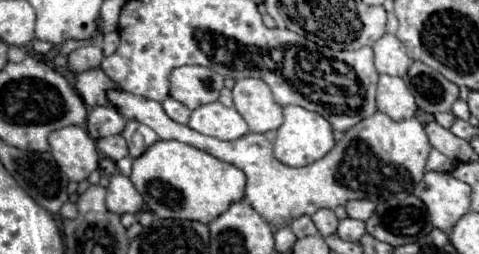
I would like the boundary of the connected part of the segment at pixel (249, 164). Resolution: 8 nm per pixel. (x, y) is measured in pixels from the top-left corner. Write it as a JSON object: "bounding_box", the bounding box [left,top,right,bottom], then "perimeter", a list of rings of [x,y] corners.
{"bounding_box":[108,90,432,228],"perimeter":[[[112,90],[108,100],[118,108],[126,118],[134,118],[150,126],[162,140],[178,140],[190,144],[198,150],[204,150],[228,164],[234,164],[246,174],[246,200],[250,206],[272,226],[282,228],[302,214],[312,216],[320,208],[334,210],[348,200],[366,198],[372,202],[388,200],[388,188],[392,198],[410,196],[416,184],[422,180],[426,170],[426,158],[432,150],[424,126],[416,118],[392,120],[390,116],[376,112],[370,118],[360,120],[352,126],[344,138],[318,162],[302,168],[290,168],[278,162],[272,154],[272,142],[264,134],[246,134],[240,140],[224,142],[210,136],[204,136],[190,126],[174,122],[162,108],[160,102]]]}

